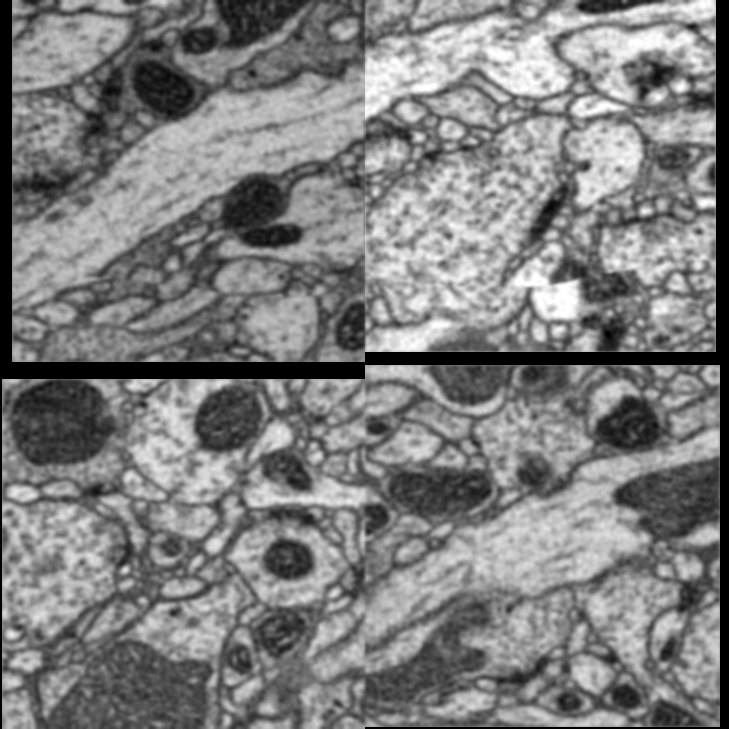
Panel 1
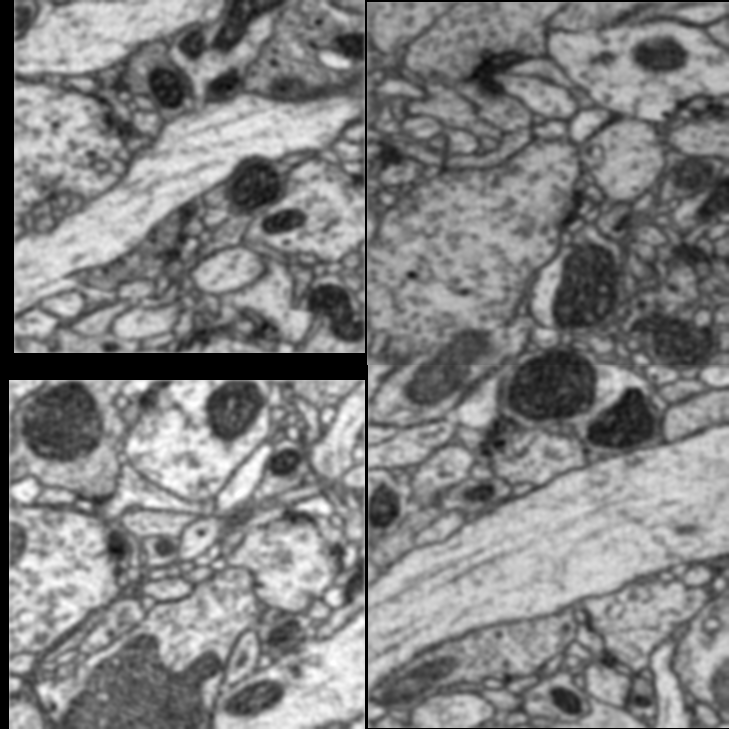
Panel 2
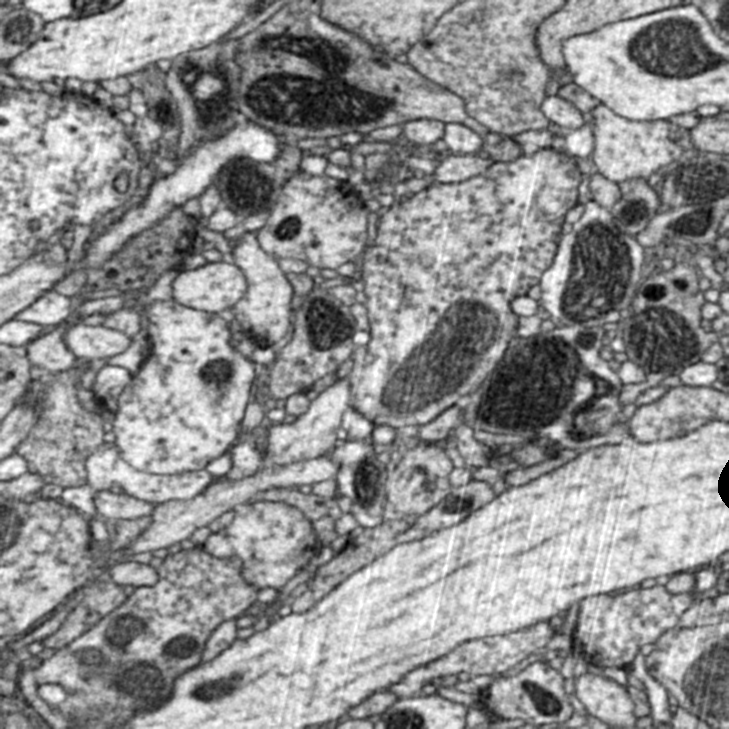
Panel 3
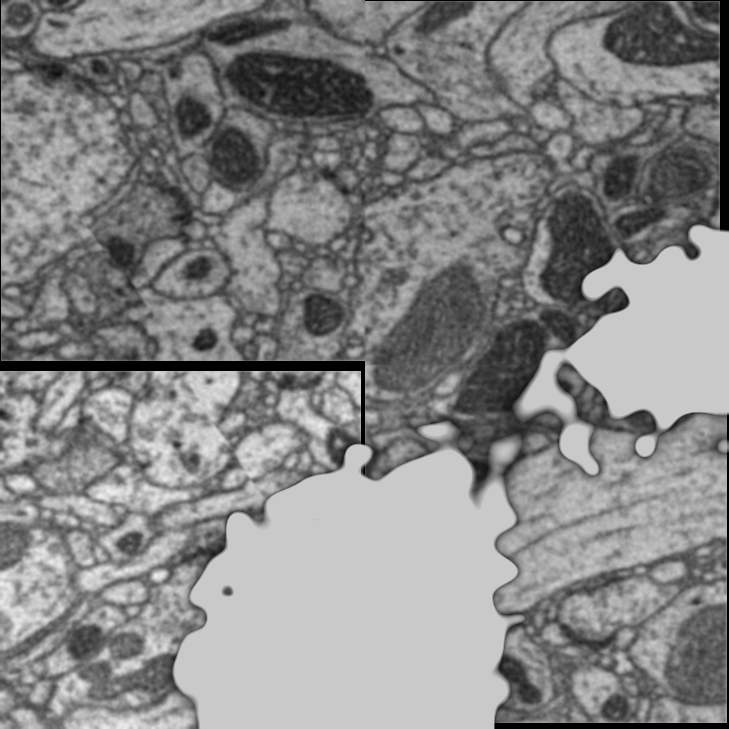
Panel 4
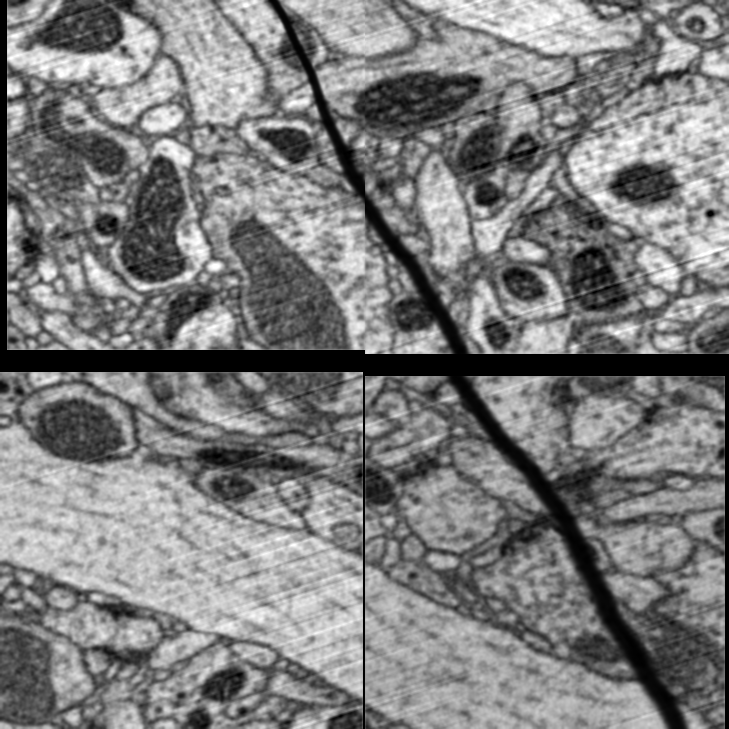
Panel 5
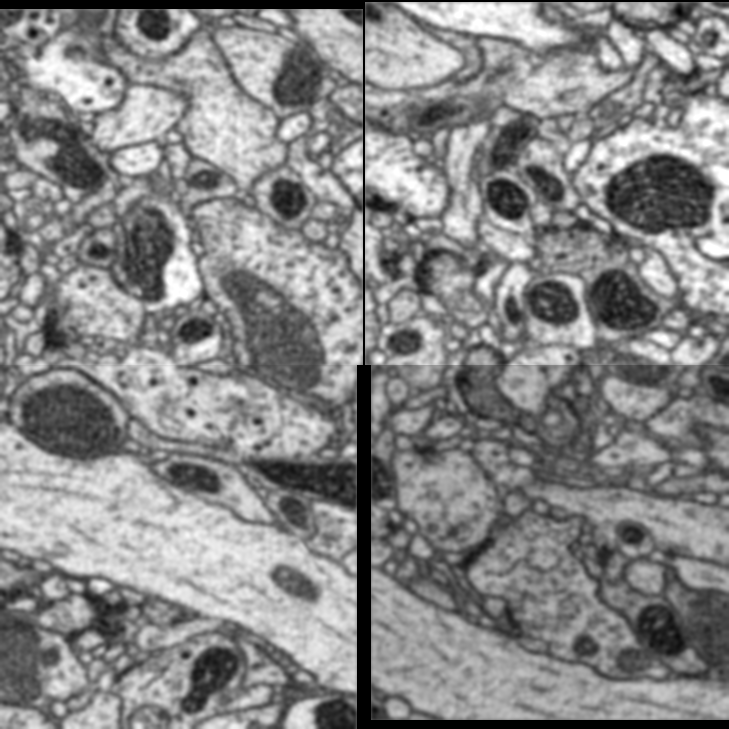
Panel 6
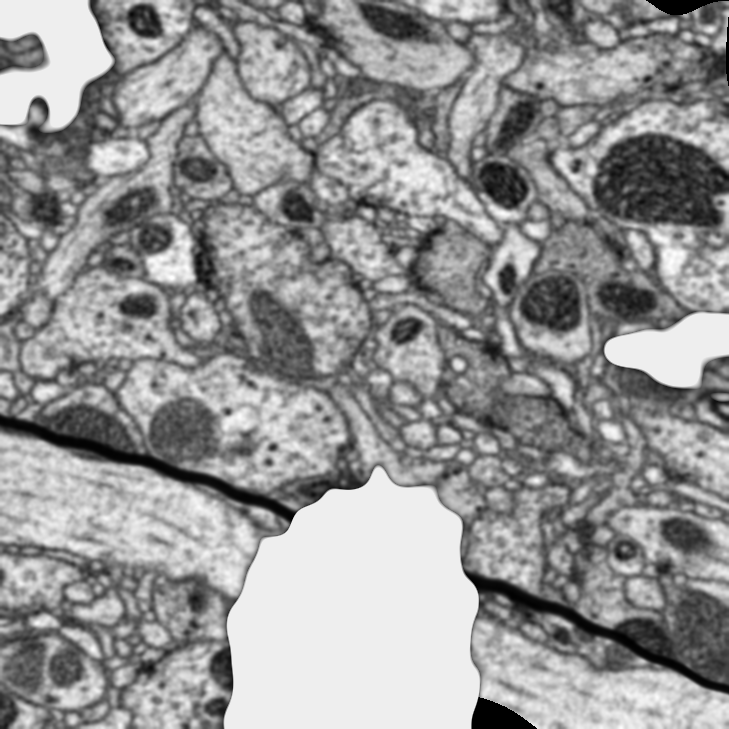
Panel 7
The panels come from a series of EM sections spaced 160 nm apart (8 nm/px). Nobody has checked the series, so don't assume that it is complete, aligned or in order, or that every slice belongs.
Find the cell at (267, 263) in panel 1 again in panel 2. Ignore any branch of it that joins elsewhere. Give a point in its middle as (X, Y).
(229, 270)

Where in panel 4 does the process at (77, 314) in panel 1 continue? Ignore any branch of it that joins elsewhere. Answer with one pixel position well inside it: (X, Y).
(52, 304)

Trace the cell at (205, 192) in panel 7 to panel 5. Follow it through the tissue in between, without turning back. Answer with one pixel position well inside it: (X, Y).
(209, 141)

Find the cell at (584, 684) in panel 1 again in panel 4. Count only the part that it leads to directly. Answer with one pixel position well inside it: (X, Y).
(598, 691)

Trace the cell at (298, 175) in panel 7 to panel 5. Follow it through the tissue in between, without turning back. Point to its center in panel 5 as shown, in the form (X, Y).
(225, 81)

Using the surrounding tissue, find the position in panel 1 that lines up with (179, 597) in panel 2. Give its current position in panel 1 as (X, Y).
(176, 594)

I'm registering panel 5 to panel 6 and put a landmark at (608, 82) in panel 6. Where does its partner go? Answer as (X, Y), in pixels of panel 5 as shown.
(595, 66)

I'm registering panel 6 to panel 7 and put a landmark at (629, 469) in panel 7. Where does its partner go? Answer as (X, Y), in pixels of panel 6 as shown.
(643, 458)

